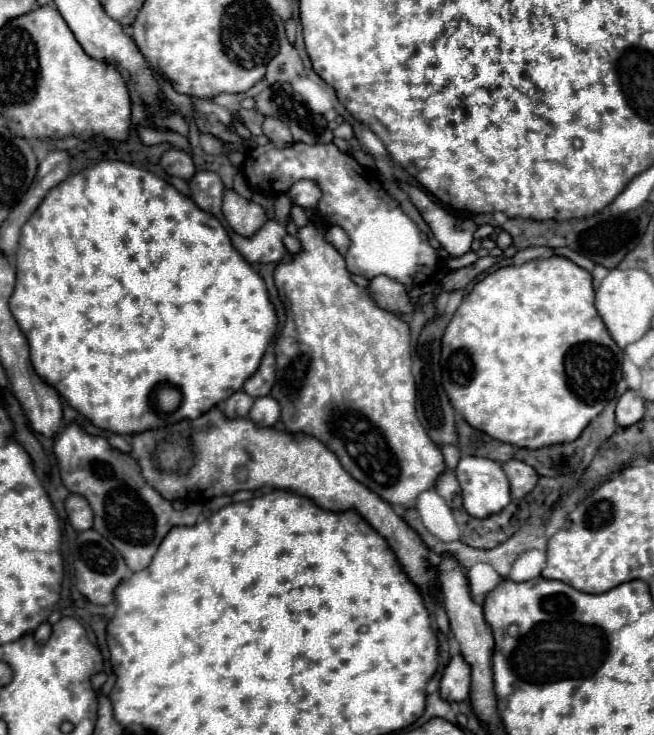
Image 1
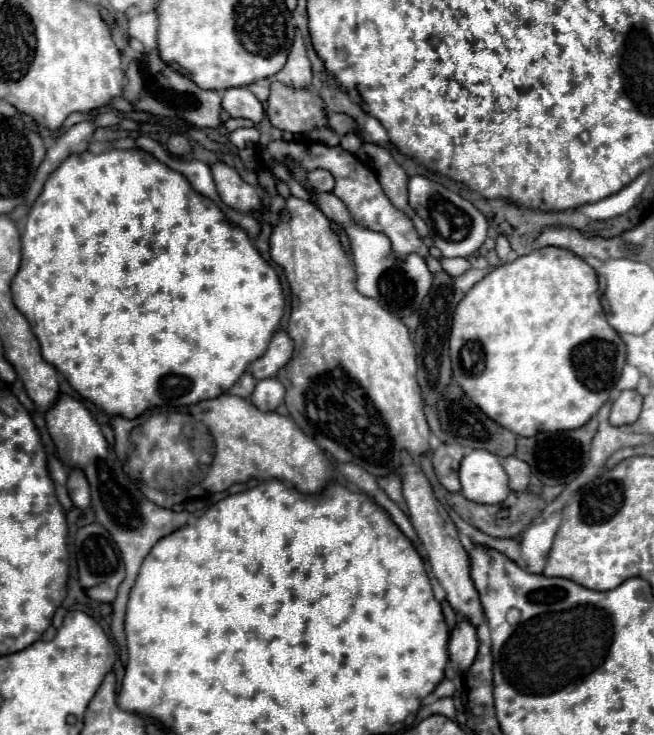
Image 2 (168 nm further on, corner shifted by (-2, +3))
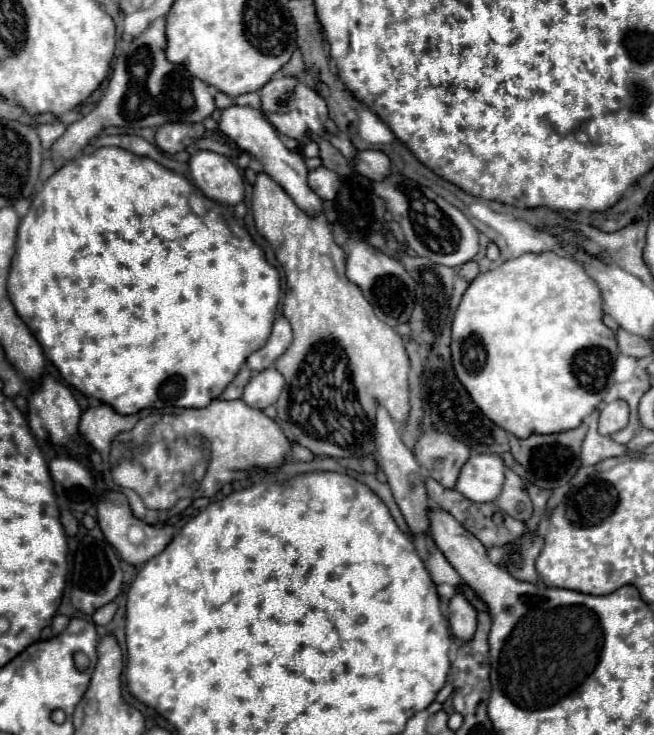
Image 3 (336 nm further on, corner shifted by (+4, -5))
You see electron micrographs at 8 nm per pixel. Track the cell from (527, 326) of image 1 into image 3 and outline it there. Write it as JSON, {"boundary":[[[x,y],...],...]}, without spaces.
{"boundary":[[[543,252],[543,254],[523,254],[519,258],[511,258],[507,262],[503,262],[499,268],[479,274],[467,288],[467,292],[463,294],[455,318],[453,318],[453,340],[451,340],[451,356],[453,356],[453,370],[457,374],[457,378],[461,380],[461,384],[465,384],[465,390],[469,392],[471,400],[477,404],[477,408],[481,408],[481,412],[485,412],[485,416],[489,416],[489,420],[493,420],[499,428],[505,428],[505,432],[517,436],[517,438],[525,438],[531,434],[553,434],[553,432],[567,432],[577,428],[585,416],[589,416],[599,402],[605,396],[605,388],[607,388],[607,380],[611,374],[611,364],[617,356],[617,340],[615,340],[615,332],[609,330],[603,324],[603,310],[601,310],[601,292],[597,288],[597,284],[585,274],[585,270],[569,260],[569,258],[561,258],[553,252]]]}

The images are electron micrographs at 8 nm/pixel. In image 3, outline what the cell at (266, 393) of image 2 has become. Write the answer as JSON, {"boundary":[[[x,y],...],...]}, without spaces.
{"boundary":[[[267,368],[263,372],[257,372],[249,384],[243,390],[243,402],[251,408],[265,410],[267,406],[277,402],[277,396],[281,394],[281,388],[285,386],[285,378],[275,370]]]}

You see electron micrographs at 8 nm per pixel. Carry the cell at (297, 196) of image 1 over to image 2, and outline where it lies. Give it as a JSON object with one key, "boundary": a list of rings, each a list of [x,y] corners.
{"boundary":[[[313,170],[307,174],[307,180],[309,180],[309,186],[319,192],[331,192],[335,186],[335,178],[329,170]]]}

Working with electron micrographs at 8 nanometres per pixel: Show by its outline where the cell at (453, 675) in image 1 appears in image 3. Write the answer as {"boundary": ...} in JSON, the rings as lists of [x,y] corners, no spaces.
{"boundary":[[[457,592],[449,600],[449,628],[453,638],[471,640],[475,632],[475,616],[477,612],[473,610],[473,606],[467,602],[467,598],[461,592]]]}

